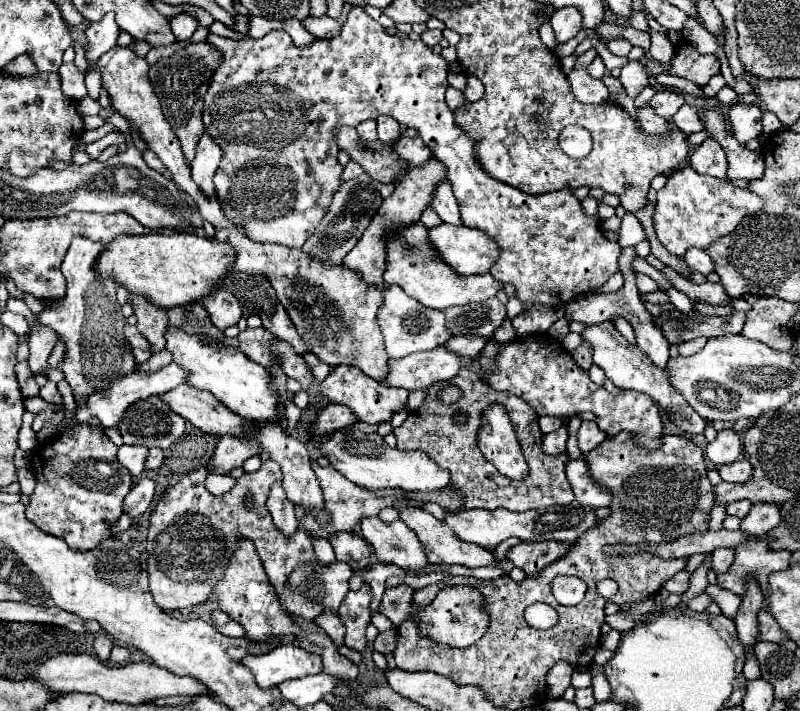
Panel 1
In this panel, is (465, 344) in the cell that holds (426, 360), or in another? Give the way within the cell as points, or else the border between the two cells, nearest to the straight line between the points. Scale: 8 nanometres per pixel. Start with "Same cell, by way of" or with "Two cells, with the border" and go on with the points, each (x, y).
Two cells, with the border (443, 346), (444, 348), (447, 348), (449, 351), (456, 353), (459, 357), (476, 358)

